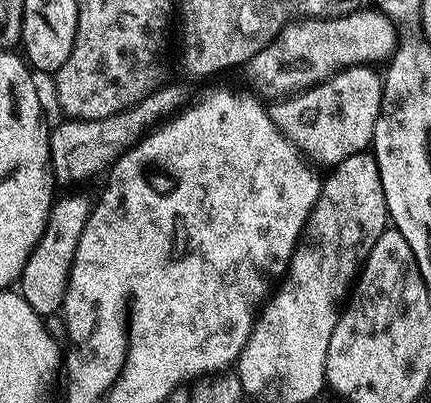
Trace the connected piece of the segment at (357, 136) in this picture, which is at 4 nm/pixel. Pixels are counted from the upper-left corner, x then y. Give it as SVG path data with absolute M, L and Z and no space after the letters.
M368 65L345 67L344 70L331 75L329 79L317 83L315 87L309 87L307 91L281 98L276 101L276 104L271 104L270 114L276 126L315 164L335 165L346 161L346 157L350 157L354 153L368 151L371 148L374 125L378 121L383 96L384 81L379 70Z

